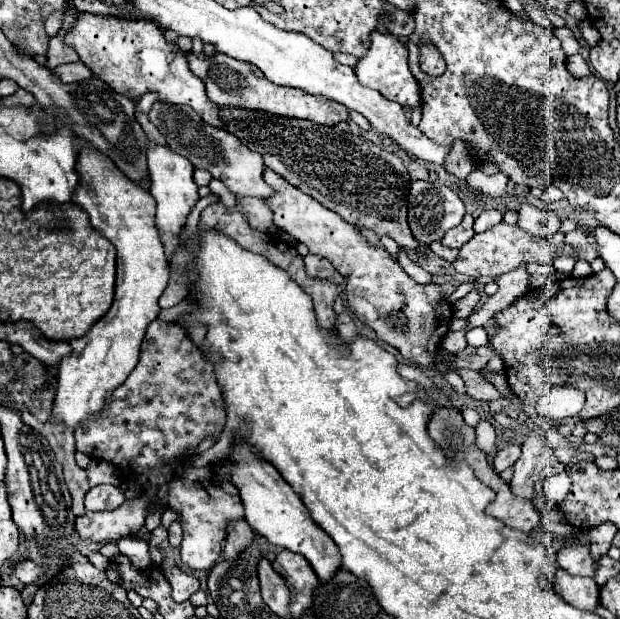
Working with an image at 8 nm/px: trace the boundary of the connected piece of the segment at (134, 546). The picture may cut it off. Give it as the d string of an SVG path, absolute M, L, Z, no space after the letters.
M126 536L122 540L116 542L118 550L122 554L126 554L130 558L130 562L136 566L136 568L146 568L150 564L150 554L148 554L148 544L144 540L138 540L138 538L132 538L132 536Z

